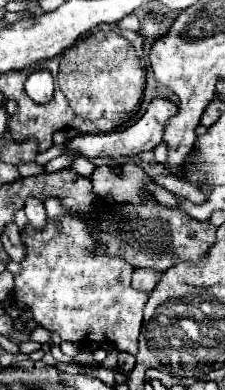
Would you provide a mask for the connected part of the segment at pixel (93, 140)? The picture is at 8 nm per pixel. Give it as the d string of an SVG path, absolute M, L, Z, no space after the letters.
M154 98L144 116L132 124L130 128L126 130L116 130L116 132L106 132L106 134L84 134L84 136L76 136L72 140L68 140L70 148L88 156L88 158L96 158L96 156L120 156L120 154L126 154L126 156L134 156L134 154L140 154L140 152L146 152L146 150L152 150L156 148L160 142L162 142L162 132L164 132L164 124L170 116L174 116L178 112L176 104L172 104L170 100L164 100L164 98Z

